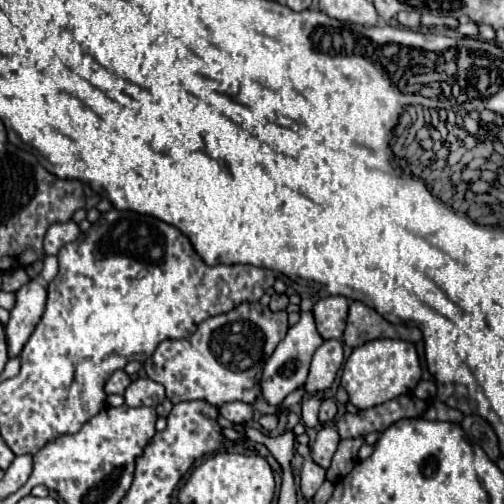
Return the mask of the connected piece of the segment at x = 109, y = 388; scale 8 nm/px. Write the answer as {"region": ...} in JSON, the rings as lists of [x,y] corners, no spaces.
{"region":[[[114,371],[110,379],[104,383],[106,393],[124,393],[124,389],[130,385],[130,377],[124,371]]]}

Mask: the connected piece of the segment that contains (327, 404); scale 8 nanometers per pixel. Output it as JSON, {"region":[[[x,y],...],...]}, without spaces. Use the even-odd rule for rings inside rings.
{"region":[[[322,399],[322,405],[320,405],[320,423],[332,423],[334,417],[336,417],[336,403],[334,399]]]}

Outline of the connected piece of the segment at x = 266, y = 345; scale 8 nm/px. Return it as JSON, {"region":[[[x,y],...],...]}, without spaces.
{"region":[[[242,303],[240,307],[234,307],[228,313],[214,315],[204,323],[200,323],[192,337],[162,341],[154,351],[154,355],[144,361],[144,371],[152,381],[162,383],[166,387],[166,397],[172,403],[194,401],[194,399],[204,399],[214,407],[220,407],[222,403],[228,403],[228,401],[252,403],[256,397],[260,397],[258,383],[260,383],[260,371],[262,371],[264,359],[266,359],[264,353],[274,353],[276,345],[284,339],[286,331],[288,331],[286,311],[272,313],[268,307],[260,303]]]}

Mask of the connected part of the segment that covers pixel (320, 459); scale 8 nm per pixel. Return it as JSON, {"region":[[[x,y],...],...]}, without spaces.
{"region":[[[326,425],[318,431],[316,435],[316,441],[312,445],[312,461],[324,469],[330,467],[330,461],[332,461],[332,455],[338,447],[338,433],[332,425]]]}

